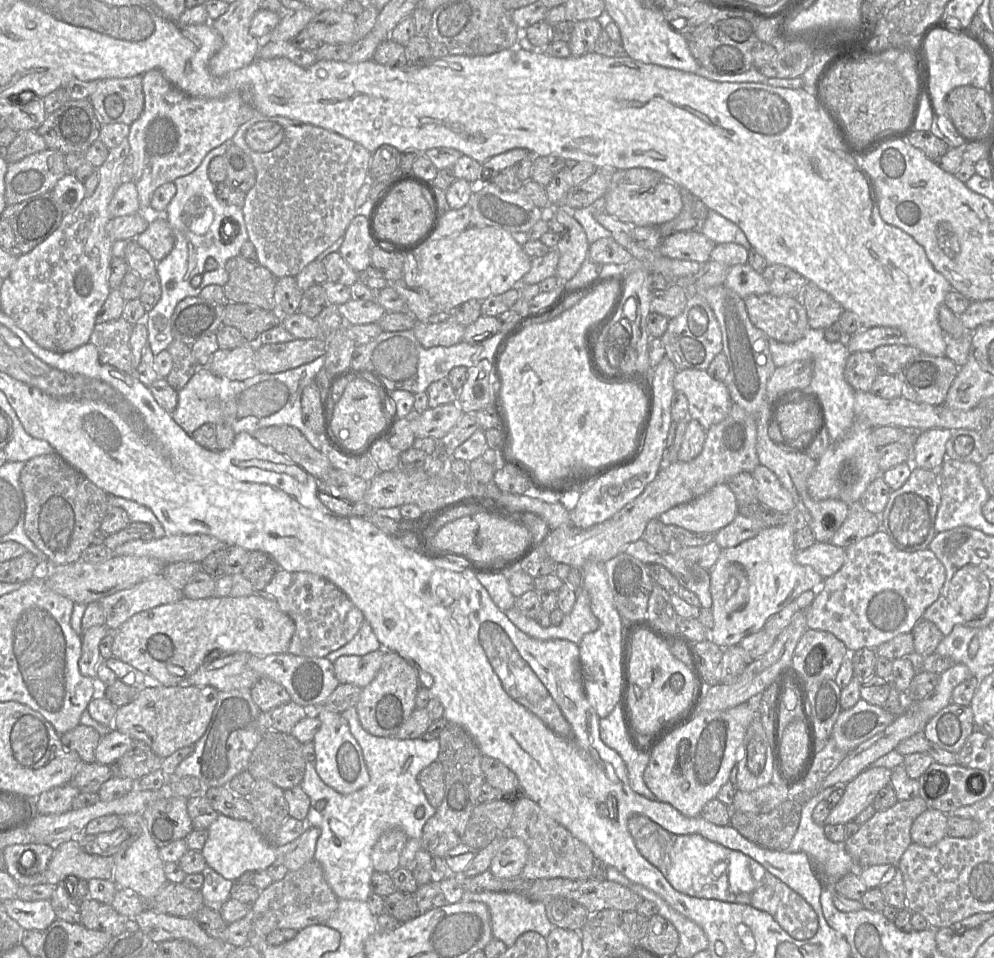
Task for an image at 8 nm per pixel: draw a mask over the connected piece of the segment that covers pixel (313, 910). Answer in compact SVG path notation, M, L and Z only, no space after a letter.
M313 860L296 871L273 882L260 894L252 905L250 919L253 930L264 937L278 929L300 931L306 927L324 924L337 910L339 899L325 880L321 865Z

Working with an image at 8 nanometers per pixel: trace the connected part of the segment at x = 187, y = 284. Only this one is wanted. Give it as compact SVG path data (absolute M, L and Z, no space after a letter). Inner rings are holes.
M225 141L212 149L192 173L173 181L177 191L163 216L173 231L175 244L171 252L156 264L156 271L161 284L161 298L144 319L148 329L148 346L155 356L161 351L167 350L174 340L172 316L177 304L187 297L199 296L204 287L210 284L223 287L229 279L229 272L226 270L227 260L239 256L242 245L249 240L242 208L228 205L219 200L215 194L215 184L208 177L208 167L211 160L216 156L224 155L229 144L231 141ZM193 196L203 196L207 200L208 206L213 209L213 221L204 234L196 234L189 227L189 221L192 218L187 217L185 205ZM208 258L214 258L217 261L217 269L206 270L205 265Z

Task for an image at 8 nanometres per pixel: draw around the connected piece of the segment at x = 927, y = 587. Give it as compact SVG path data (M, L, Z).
M882 530L848 546L845 553L845 562L840 570L824 579L816 590L812 604L802 610L806 615L808 629L832 633L845 644L850 653L861 648L875 650L900 634L910 633L922 619L924 611L938 598L945 581L944 566L932 551L928 548L912 553L900 551Z

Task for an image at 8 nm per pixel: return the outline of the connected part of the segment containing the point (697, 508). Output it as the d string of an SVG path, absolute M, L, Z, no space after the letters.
M721 483L690 502L659 515L664 525L675 525L695 533L717 533L738 515L738 503L727 484Z

